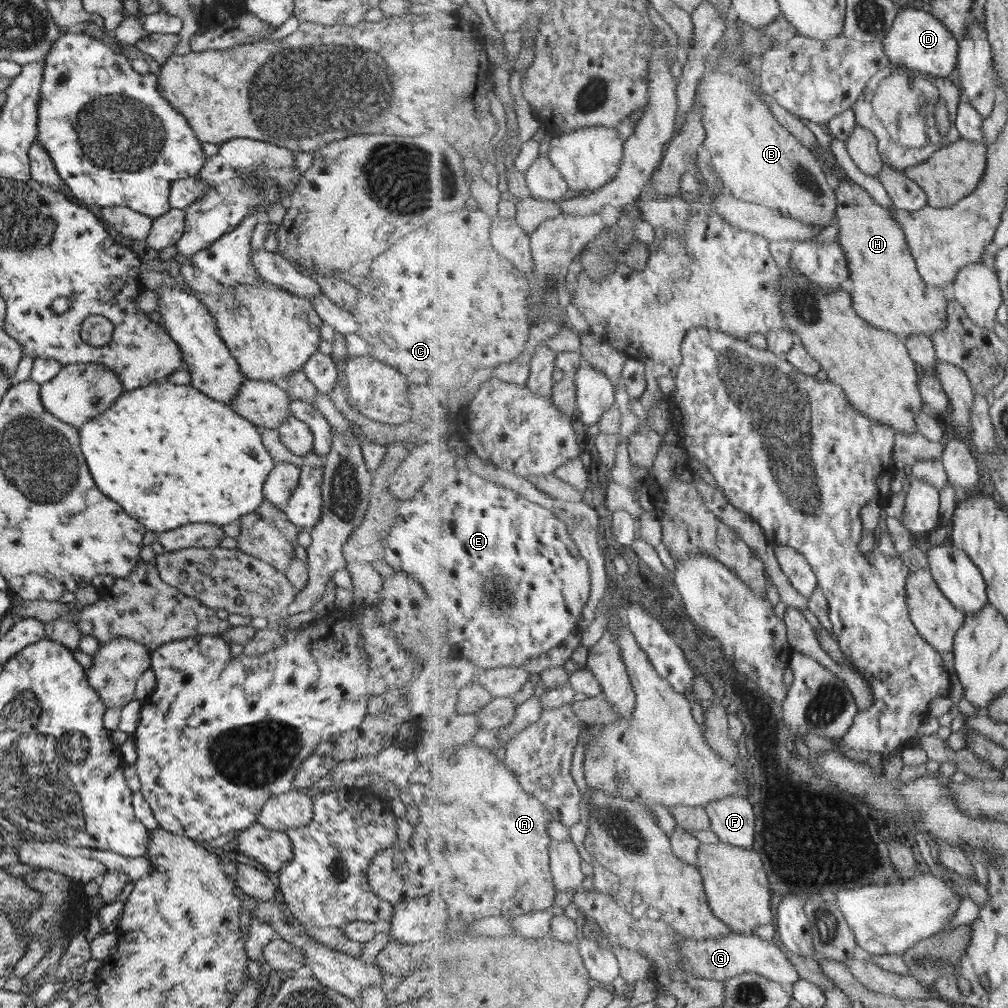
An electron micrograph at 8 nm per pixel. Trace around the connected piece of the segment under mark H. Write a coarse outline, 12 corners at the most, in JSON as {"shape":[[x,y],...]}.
{"shape":[[859,183],[836,185],[854,309],[895,333],[949,322],[899,222]]}

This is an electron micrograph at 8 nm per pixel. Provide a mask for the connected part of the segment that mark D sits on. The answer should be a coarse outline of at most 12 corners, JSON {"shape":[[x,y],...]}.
{"shape":[[901,10],[884,38],[891,65],[947,77],[960,40],[937,17]]}

